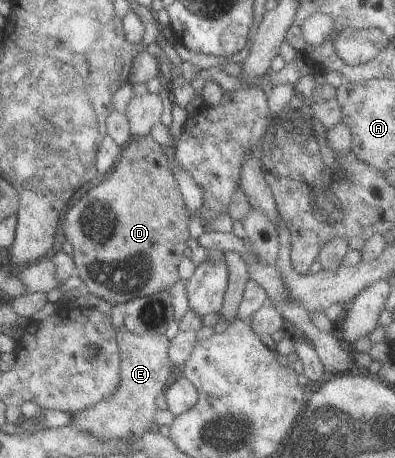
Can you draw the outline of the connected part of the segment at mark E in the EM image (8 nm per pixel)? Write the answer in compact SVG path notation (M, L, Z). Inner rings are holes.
M120 325L116 329L116 343L120 356L118 381L115 390L98 403L68 414L70 425L78 431L92 434L99 441L127 441L140 438L150 430L156 411L155 399L167 384L172 364L168 359L168 339L165 335L131 334Z

